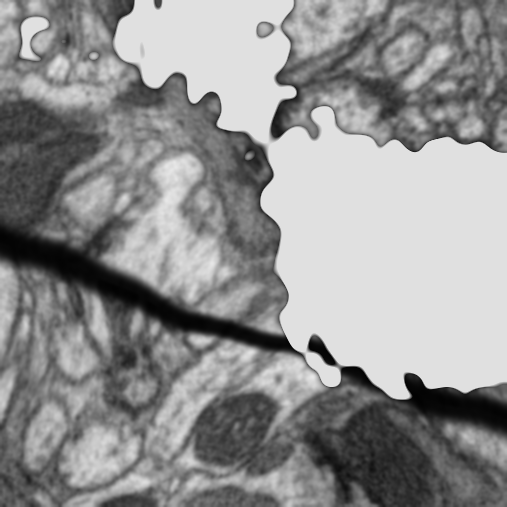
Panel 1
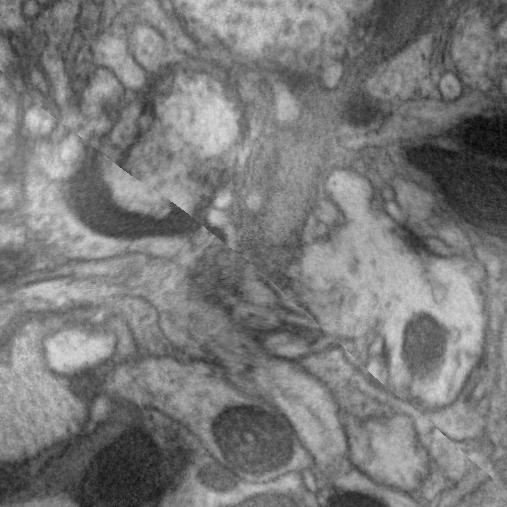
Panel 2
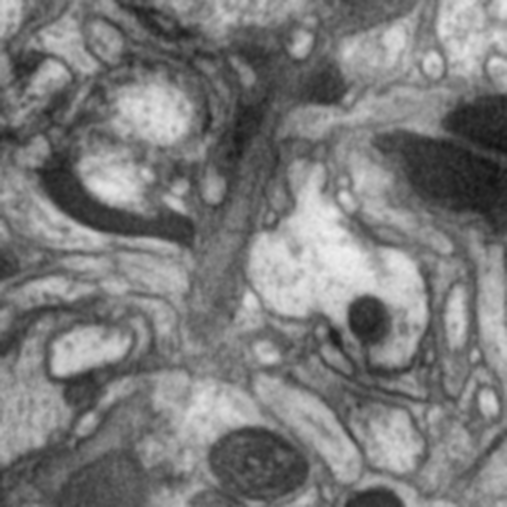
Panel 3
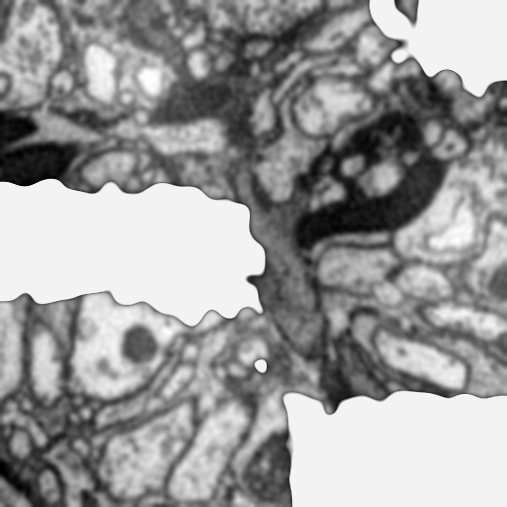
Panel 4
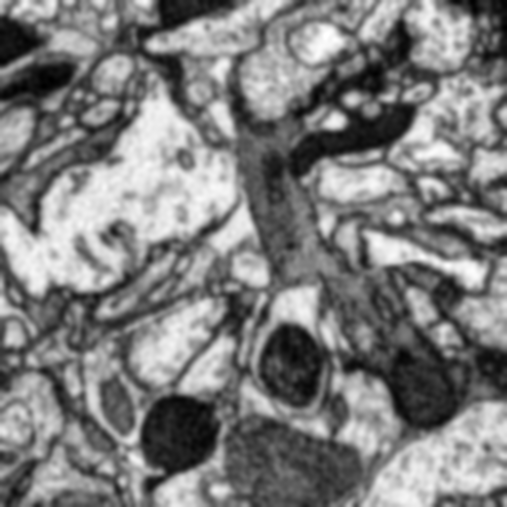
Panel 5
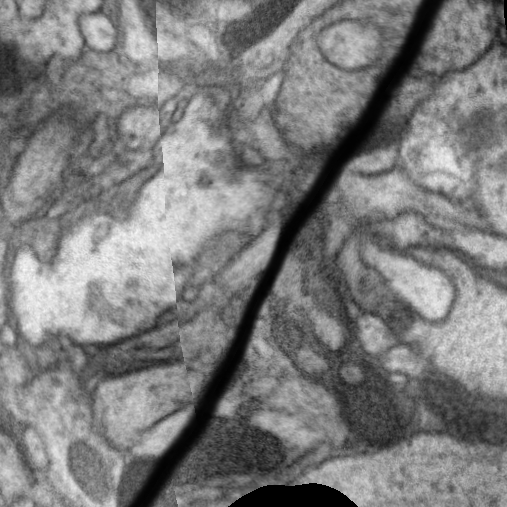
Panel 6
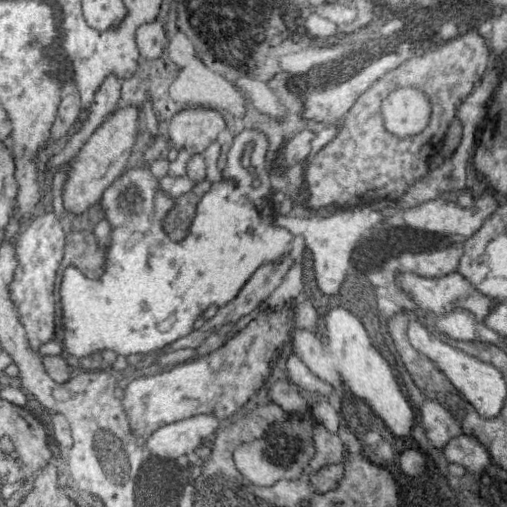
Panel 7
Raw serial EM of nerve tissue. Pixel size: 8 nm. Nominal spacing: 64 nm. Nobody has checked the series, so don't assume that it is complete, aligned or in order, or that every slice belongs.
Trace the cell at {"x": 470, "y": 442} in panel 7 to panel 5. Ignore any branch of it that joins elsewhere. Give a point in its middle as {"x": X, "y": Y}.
{"x": 444, "y": 335}

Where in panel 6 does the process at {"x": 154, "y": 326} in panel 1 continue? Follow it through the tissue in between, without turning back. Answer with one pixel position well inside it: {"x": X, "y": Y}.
{"x": 158, "y": 355}

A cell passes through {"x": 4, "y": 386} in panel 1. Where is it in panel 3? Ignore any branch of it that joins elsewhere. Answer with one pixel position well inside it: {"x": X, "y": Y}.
{"x": 487, "y": 405}

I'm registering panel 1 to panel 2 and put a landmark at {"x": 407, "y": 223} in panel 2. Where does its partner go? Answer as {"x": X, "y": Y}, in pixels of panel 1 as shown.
{"x": 103, "y": 219}

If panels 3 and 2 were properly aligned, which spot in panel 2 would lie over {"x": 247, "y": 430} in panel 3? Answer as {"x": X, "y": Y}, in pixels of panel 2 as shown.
{"x": 244, "y": 408}

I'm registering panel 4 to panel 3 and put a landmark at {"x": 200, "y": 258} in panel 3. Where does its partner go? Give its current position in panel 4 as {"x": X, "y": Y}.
{"x": 297, "y": 252}

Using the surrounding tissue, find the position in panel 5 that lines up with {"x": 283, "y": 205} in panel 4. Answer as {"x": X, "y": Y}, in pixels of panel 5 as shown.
{"x": 276, "y": 124}

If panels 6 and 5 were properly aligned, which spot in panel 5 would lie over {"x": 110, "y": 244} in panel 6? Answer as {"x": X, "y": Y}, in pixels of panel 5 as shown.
{"x": 88, "y": 192}

